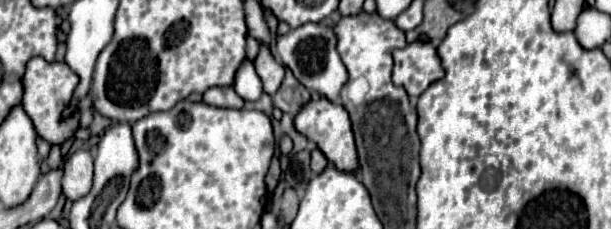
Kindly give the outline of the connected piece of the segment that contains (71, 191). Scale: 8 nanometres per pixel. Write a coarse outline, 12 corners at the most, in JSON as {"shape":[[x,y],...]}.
{"shape":[[79,148],[65,158],[63,194],[85,196],[93,184],[93,154]]}

